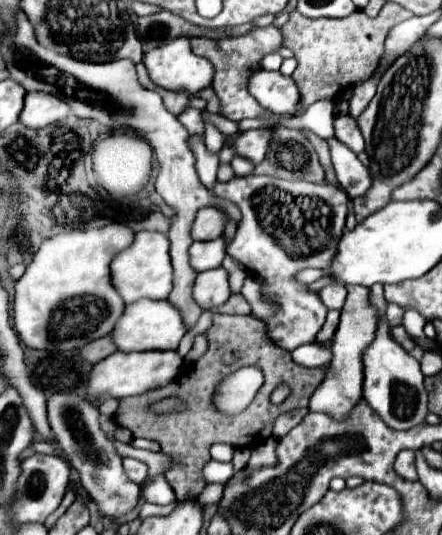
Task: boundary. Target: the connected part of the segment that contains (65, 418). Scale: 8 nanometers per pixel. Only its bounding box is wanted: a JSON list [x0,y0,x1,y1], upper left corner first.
[48,393,140,517]

